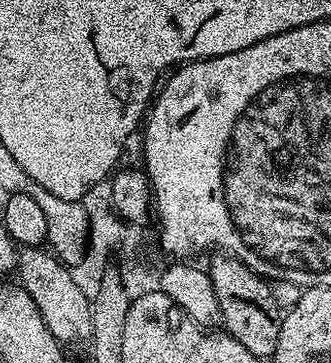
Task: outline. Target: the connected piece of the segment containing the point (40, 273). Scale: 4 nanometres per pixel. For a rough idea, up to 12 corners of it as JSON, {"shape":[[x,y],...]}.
{"shape":[[23,246],[16,276],[66,347],[91,338],[91,300],[49,250]]}

